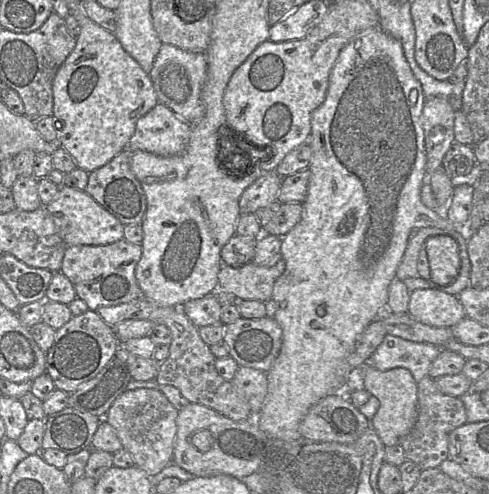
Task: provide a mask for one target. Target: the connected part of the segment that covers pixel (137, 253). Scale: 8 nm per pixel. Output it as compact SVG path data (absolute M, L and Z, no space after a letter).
M124 239L108 245L69 245L65 250L60 271L66 276L90 310L116 306L143 297L135 270L142 256L140 244Z

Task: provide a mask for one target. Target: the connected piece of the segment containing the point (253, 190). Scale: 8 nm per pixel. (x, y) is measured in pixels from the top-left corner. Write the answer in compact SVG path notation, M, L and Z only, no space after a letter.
M275 170L263 172L261 176L249 185L239 199L240 214L255 213L259 208L274 207L283 177Z

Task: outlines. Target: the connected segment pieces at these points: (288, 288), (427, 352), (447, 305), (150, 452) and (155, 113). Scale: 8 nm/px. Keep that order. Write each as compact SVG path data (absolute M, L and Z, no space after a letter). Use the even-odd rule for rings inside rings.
M380 27L364 31L340 51L330 72L325 99L311 114L311 132L308 140L311 158L307 168L310 171L310 179L307 196L302 203L300 221L282 237L281 256L286 266L283 274L274 282L269 301L269 316L272 316L281 327L282 345L279 355L267 372L268 389L263 407L257 416L257 426L270 437L285 441L300 439L302 436L299 427L310 408L326 396L341 394L347 382L355 376L348 366L347 358L367 326L385 311L389 286L396 278L397 268L412 234L423 227L443 230L462 229L450 222L443 210L427 208L421 201L421 187L427 181L426 148L421 123L424 102L425 95L421 83L409 66L401 42L385 33ZM312 322L317 322L318 328L312 327Z
M387 334L367 364L379 371L405 368L418 383L428 375L431 364L441 349L442 347L434 344L414 342Z
M439 288L412 291L408 314L423 324L449 328L467 317L459 298L456 295L443 292Z
M157 389L126 390L112 404L104 420L115 430L123 449L132 456L135 466L154 477L173 463L179 411Z
M158 103L138 120L127 149L170 157L187 147L190 135L191 126L170 108Z

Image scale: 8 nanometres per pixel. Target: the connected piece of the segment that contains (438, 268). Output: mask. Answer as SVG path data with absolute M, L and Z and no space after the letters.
M450 235L431 236L425 241L430 266L430 282L435 286L451 284L461 268L459 251Z

